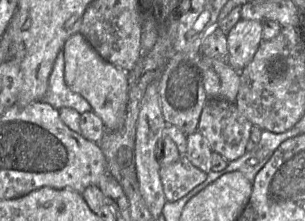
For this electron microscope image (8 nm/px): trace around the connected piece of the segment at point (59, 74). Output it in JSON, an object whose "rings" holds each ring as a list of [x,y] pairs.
{"rings":[[[63,50],[58,53],[55,59],[49,76],[48,88],[42,101],[57,109],[62,107],[75,109],[80,114],[92,111],[89,102],[78,93],[70,90],[65,83]]]}

